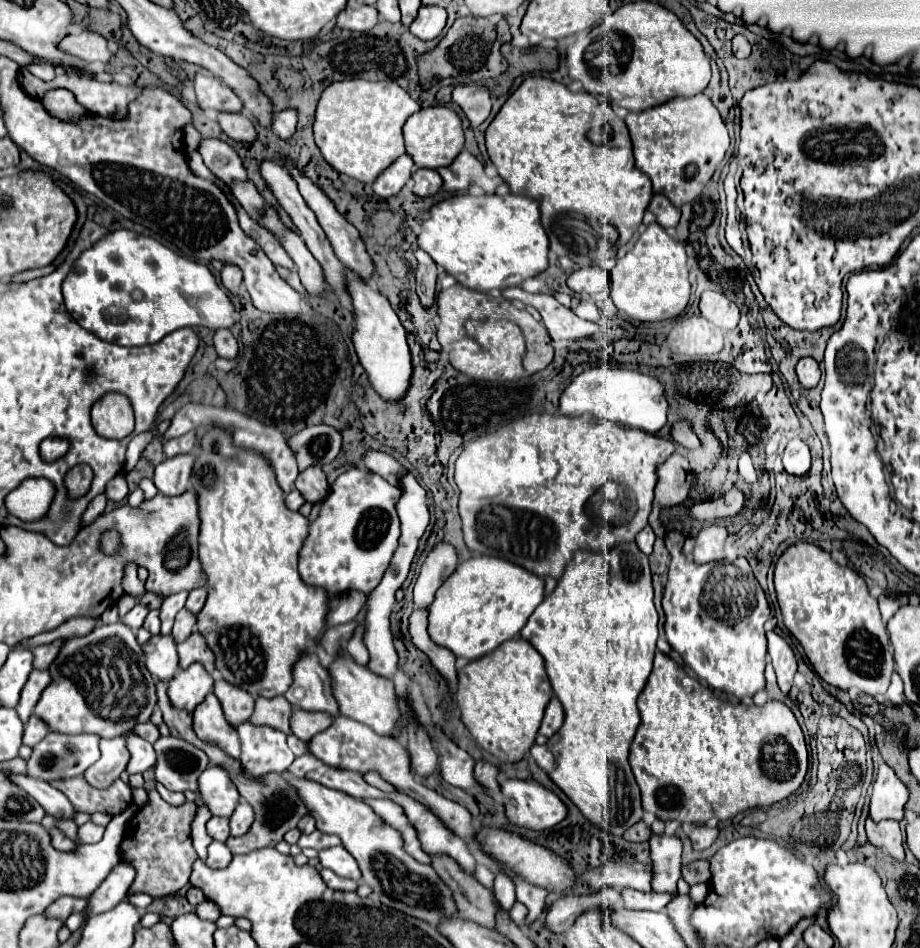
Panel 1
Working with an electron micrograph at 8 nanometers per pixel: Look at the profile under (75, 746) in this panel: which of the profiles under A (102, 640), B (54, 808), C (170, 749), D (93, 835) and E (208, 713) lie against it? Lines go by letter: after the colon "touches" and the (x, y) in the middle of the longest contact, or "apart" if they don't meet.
A: touches (76, 733)
B: touches (37, 778)
C: apart
D: apart
E: apart

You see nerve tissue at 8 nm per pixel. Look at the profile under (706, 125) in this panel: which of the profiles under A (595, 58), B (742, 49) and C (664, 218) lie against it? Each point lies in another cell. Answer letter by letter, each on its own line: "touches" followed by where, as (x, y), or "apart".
A: touches (670, 100)
B: apart
C: touches (668, 199)

